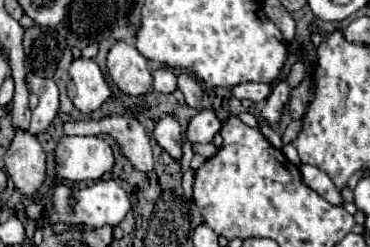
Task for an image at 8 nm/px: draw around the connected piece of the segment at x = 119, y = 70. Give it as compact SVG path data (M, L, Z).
M116 41L116 45L110 49L108 73L114 85L126 95L142 97L152 89L152 75L146 57L126 41Z

